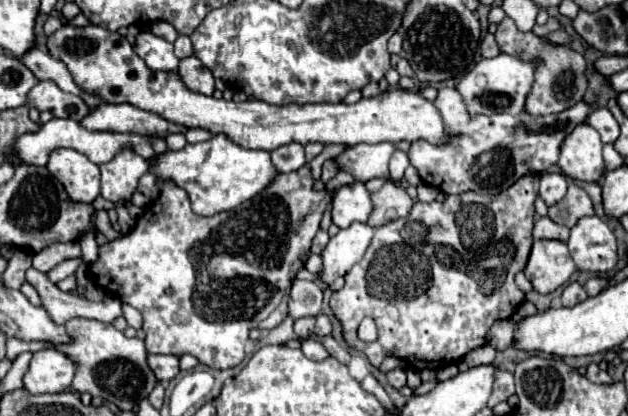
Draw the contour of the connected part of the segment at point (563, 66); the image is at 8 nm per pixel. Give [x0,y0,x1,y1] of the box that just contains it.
[495,18,587,116]

